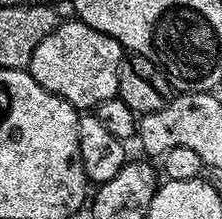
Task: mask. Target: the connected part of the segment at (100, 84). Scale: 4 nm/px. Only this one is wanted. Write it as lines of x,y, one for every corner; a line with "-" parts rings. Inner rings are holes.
77,20
63,21
55,28
54,34
42,41
40,48
36,48
36,52
32,52
28,72
34,77
36,84
40,84
48,92
68,100
68,104
72,104
79,111
90,112
102,102
107,102
117,95
118,69
123,57
122,45
112,40
112,36
104,36
104,32
96,32
96,28

